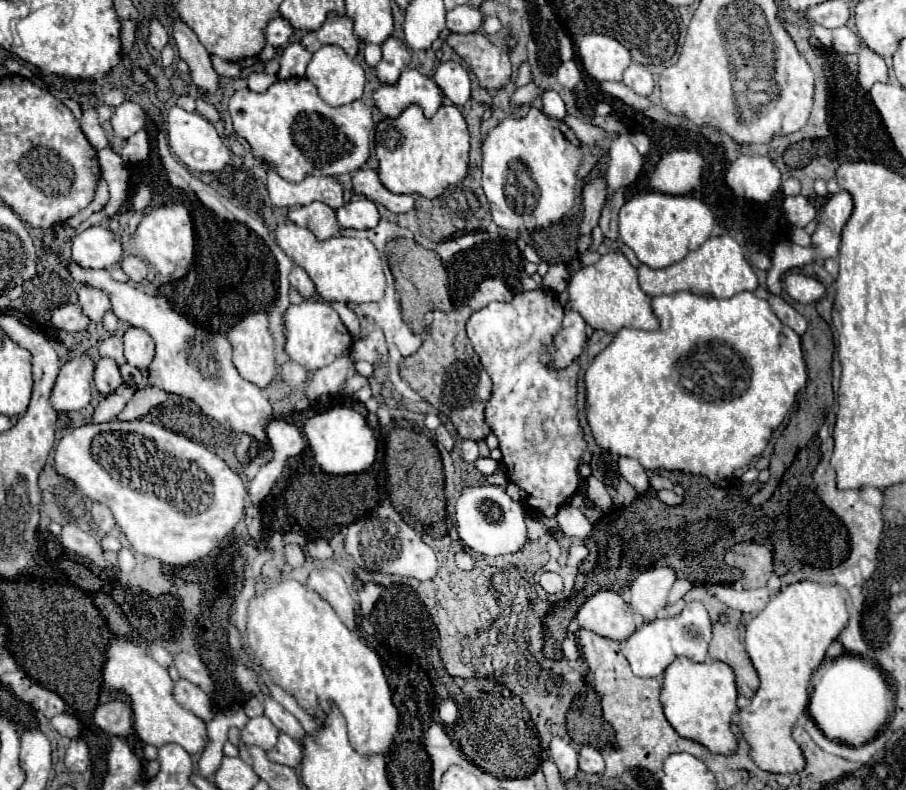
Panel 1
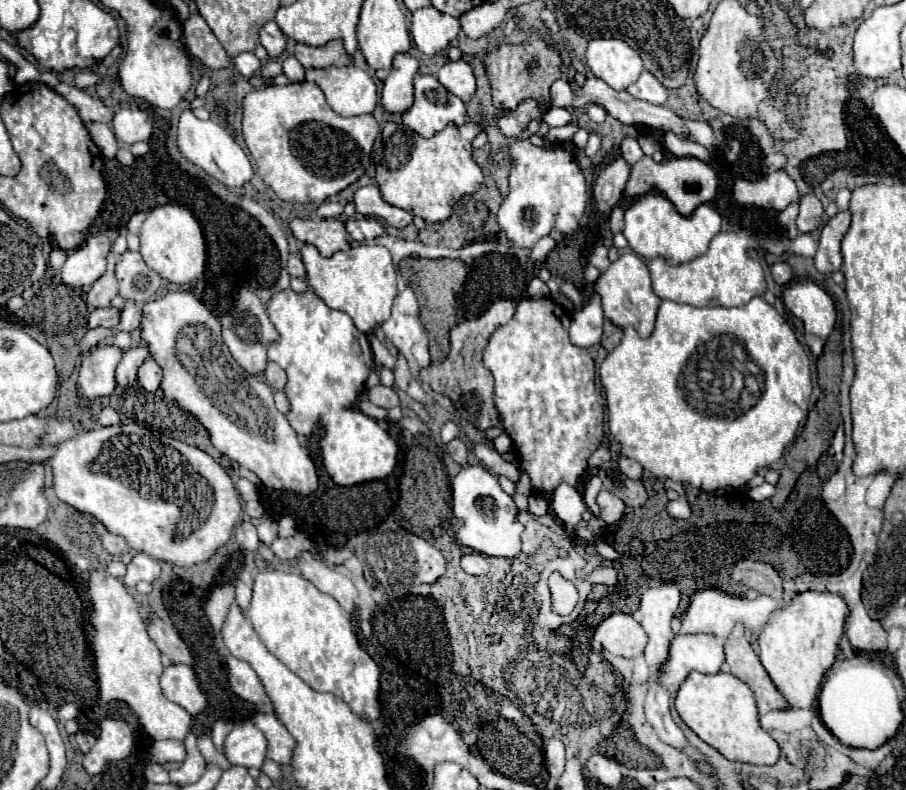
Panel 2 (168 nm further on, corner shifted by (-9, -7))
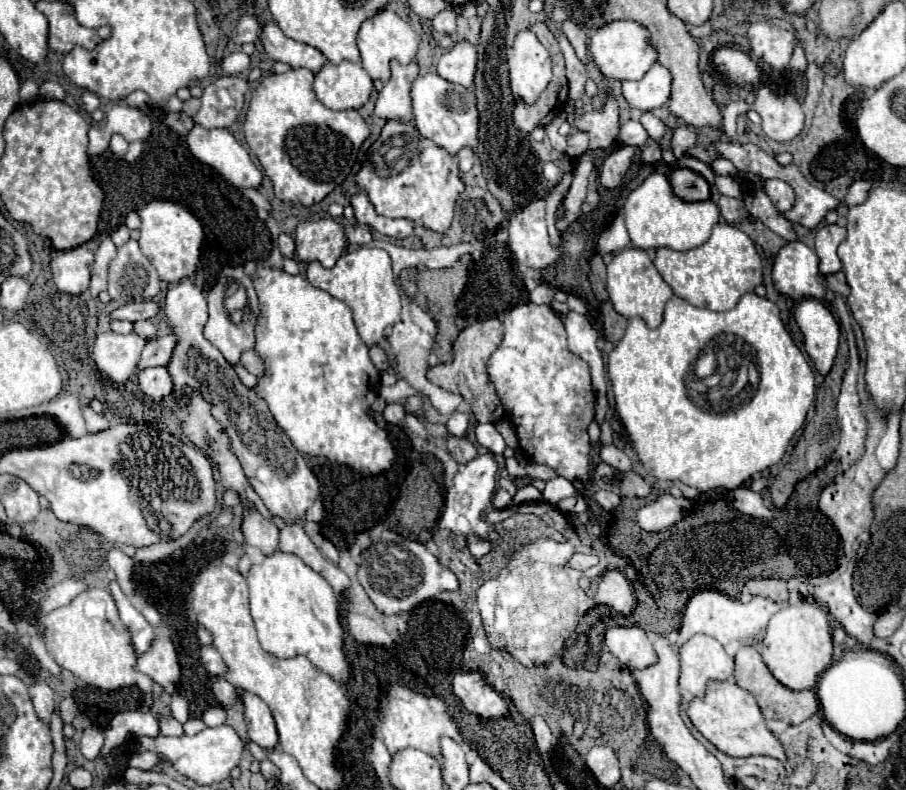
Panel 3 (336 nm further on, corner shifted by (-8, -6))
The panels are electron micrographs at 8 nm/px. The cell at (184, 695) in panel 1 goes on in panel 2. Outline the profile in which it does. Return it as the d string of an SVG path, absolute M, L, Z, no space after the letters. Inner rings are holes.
M187 665L165 667L161 677L161 689L169 701L181 705L191 715L197 715L207 707L205 691L201 689L193 669Z

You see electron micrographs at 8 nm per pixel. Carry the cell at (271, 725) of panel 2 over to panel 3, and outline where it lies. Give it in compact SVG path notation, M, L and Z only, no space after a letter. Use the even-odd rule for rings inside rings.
M242 690L238 698L244 704L244 720L248 726L248 738L256 742L258 746L262 746L264 750L276 748L278 732L276 732L270 708L256 694L248 690Z

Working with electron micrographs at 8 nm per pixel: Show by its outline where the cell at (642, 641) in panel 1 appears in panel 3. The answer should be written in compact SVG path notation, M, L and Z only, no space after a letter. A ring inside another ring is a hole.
M694 636L680 648L680 692L684 700L704 698L708 680L730 680L734 658L710 636Z

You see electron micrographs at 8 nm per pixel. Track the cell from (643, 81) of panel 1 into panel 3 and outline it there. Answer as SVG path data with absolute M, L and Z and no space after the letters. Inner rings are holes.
M654 64L638 82L622 82L624 98L638 110L656 110L670 98L670 72L662 64Z

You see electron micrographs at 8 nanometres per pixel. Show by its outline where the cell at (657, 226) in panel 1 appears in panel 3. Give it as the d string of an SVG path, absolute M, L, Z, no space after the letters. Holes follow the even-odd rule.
M662 172L650 174L624 202L624 220L630 234L630 240L636 248L660 248L668 246L674 250L690 250L702 246L710 238L712 226L718 222L718 206L712 200L704 202L682 202L670 186L670 180Z

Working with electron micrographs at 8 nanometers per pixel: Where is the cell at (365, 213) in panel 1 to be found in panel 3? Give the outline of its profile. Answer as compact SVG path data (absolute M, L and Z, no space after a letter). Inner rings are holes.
M346 224L346 236L350 240L350 244L358 244L358 246L366 246L372 242L372 234L368 228L358 226L358 224Z

